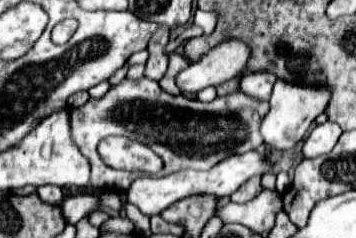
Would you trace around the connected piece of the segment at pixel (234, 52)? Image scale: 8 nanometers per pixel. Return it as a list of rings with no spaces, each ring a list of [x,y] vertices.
[[[225,40],[211,48],[201,60],[191,62],[177,78],[177,86],[183,92],[195,94],[207,86],[219,86],[227,80],[241,78],[251,56],[251,48],[241,40]]]

